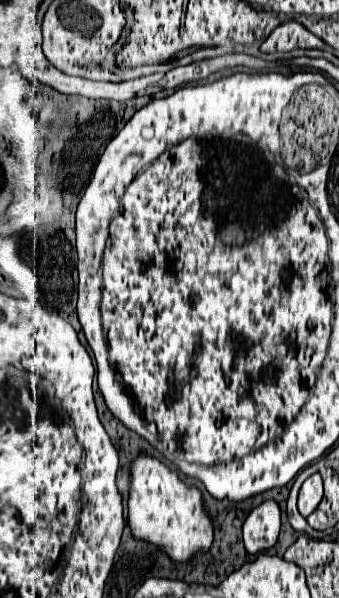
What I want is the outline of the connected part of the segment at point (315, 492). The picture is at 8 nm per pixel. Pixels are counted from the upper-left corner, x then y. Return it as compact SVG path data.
M314 473L312 477L308 477L302 483L302 489L300 489L300 495L298 495L300 515L308 517L318 507L320 501L322 501L322 479L320 479L318 473Z

